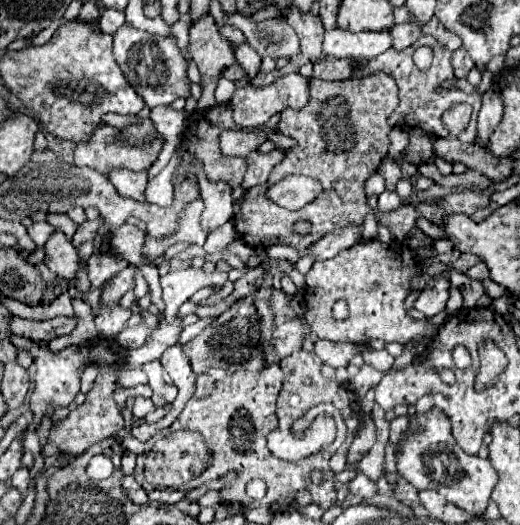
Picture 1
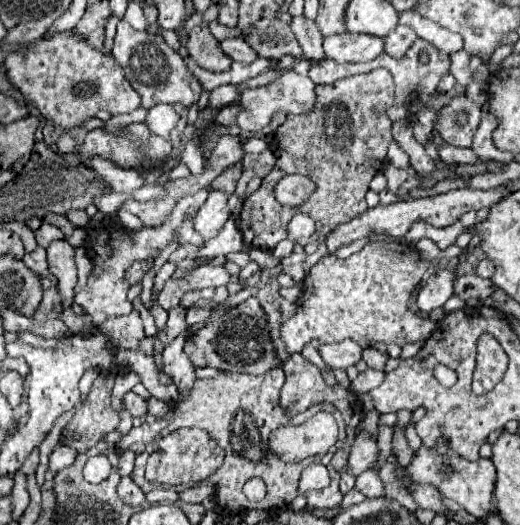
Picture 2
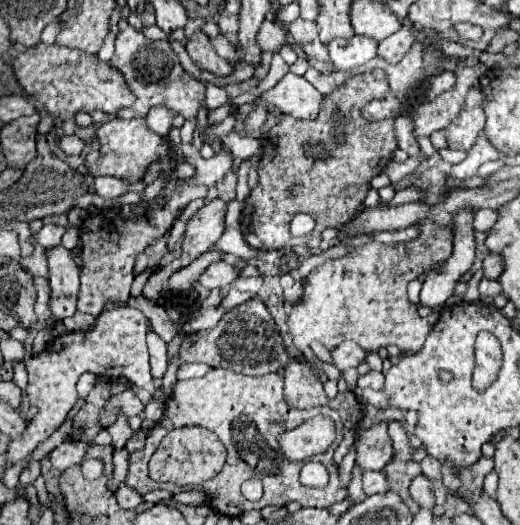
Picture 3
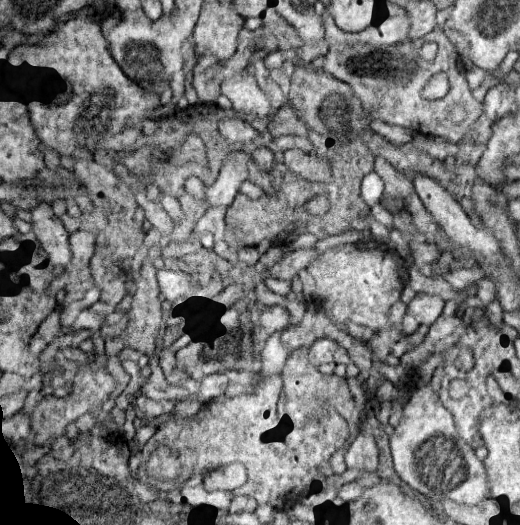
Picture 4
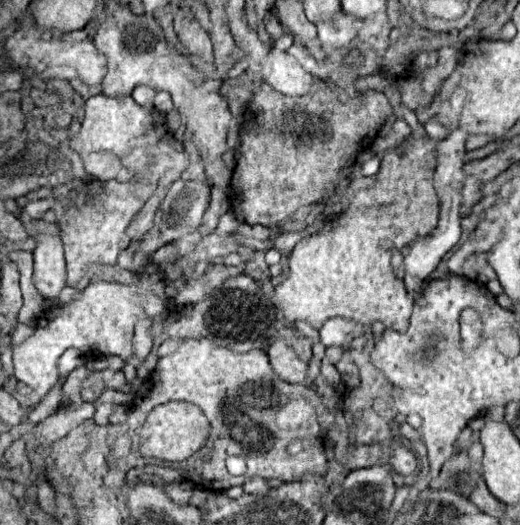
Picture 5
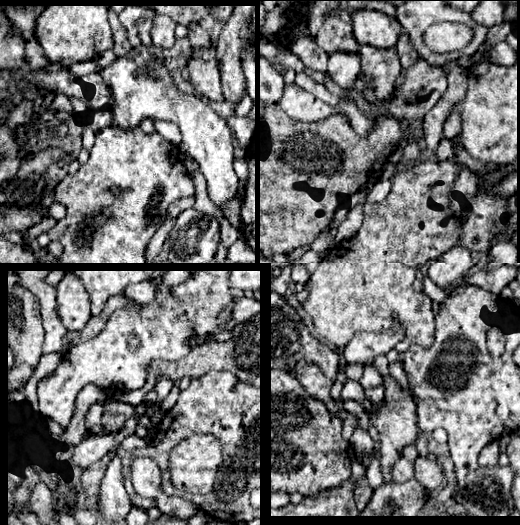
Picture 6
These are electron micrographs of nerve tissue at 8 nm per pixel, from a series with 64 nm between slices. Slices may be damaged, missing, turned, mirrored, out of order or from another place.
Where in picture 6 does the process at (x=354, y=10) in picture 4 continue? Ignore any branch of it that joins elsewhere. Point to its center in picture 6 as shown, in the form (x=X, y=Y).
(x=370, y=28)

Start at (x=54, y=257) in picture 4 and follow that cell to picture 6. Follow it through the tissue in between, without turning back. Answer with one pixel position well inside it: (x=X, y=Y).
(x=73, y=308)

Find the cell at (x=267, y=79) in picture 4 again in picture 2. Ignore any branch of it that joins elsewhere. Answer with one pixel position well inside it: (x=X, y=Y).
(x=236, y=49)

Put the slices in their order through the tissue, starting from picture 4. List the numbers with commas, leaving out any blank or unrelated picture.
4, 1, 2, 3, 5, 6

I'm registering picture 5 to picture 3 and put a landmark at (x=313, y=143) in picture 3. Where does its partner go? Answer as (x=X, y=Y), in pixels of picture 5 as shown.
(x=299, y=118)

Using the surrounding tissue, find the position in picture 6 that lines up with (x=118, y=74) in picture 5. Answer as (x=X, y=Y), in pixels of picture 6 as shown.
(x=126, y=105)

